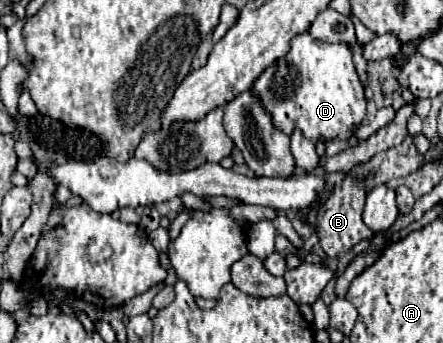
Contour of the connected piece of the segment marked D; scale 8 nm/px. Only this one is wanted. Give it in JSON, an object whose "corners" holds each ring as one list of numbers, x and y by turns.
{"corners":[[309,33,295,35,291,39,291,51,277,59,273,65,269,65,259,79,253,83,251,89,265,111,271,115,275,129,279,129,285,135,291,135,295,129,299,129,309,141,347,141,353,137,361,121,365,119,365,97,363,97,363,85,359,81,359,73,355,69,351,51,345,43,325,43,309,37]]}

